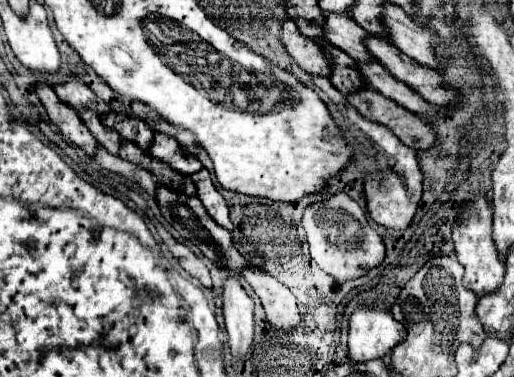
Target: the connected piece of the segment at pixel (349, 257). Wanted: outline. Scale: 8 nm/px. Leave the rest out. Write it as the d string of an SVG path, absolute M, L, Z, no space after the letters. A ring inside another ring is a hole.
M336 193L328 201L310 205L304 213L302 227L308 237L312 259L340 285L362 277L366 269L378 267L386 257L382 237L370 227L364 209L346 193Z

